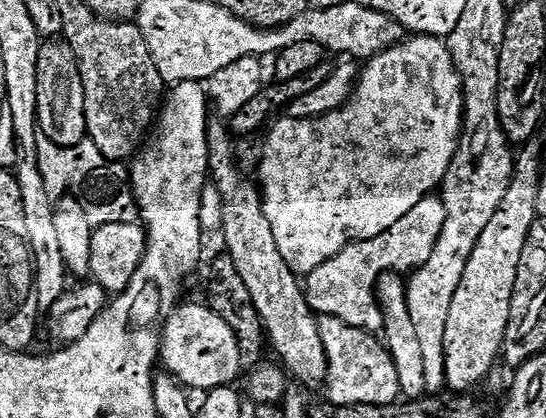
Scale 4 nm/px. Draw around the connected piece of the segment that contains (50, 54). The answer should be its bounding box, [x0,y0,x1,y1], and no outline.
[37,39,87,146]

